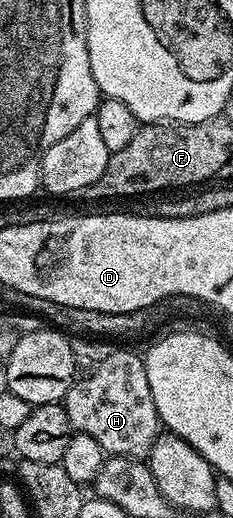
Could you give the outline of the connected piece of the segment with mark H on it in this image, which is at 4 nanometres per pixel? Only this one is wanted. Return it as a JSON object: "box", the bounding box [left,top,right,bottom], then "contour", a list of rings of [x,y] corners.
{"box":[63,352,161,458],"contour":[[[112,352],[96,364],[96,369],[89,376],[81,375],[72,381],[70,390],[63,398],[63,406],[70,418],[73,429],[90,434],[98,446],[108,456],[127,456],[144,458],[154,446],[157,436],[161,435],[160,415],[154,406],[154,394],[150,394],[150,378],[146,378],[146,366],[143,355],[135,356],[132,352]]]}

